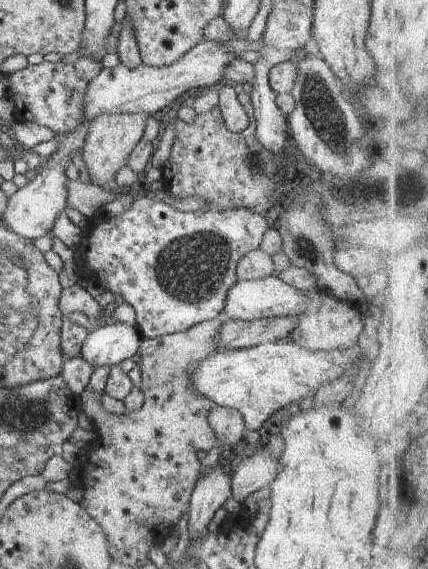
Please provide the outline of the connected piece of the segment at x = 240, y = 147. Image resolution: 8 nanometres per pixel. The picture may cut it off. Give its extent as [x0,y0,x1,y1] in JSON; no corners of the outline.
[162,92,284,213]

